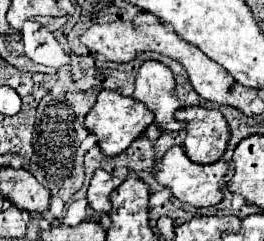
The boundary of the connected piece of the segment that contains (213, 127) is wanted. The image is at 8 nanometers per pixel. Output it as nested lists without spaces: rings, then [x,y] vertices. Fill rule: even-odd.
[[[189,106],[175,112],[175,118],[187,124],[185,152],[197,164],[217,162],[229,142],[229,126],[219,110]]]

